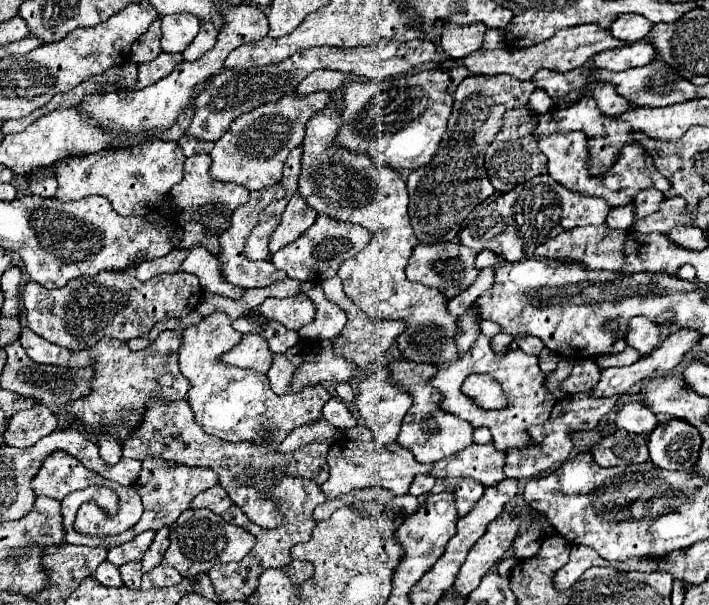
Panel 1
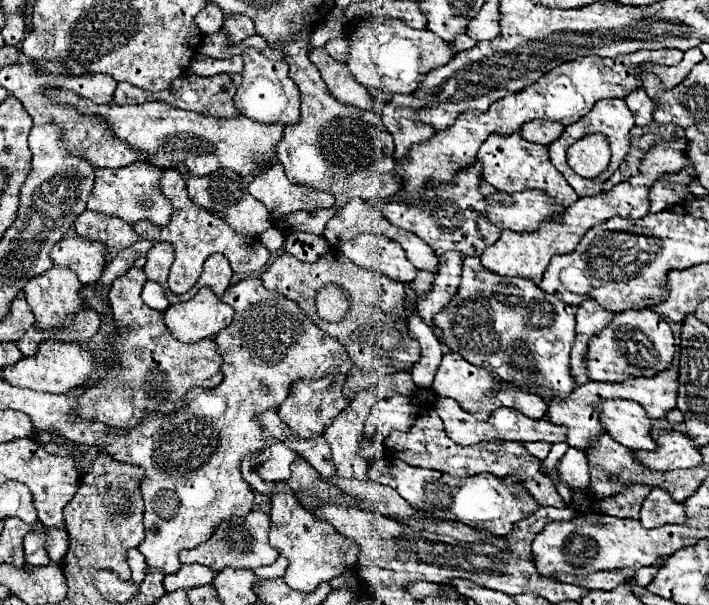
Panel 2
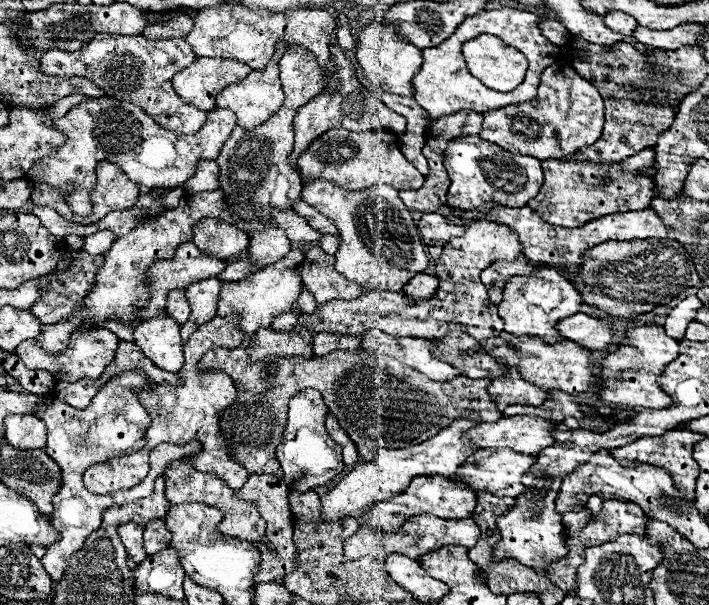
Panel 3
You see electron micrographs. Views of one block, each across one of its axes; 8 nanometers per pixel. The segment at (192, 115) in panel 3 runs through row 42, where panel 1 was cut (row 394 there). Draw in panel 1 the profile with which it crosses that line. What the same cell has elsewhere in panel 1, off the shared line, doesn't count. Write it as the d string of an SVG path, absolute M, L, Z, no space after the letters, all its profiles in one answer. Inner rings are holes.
M30 328L22 330L20 344L24 346L26 354L38 364L94 368L90 394L68 404L68 414L74 416L86 428L86 432L102 434L96 436L96 444L100 448L100 456L108 464L116 464L122 458L122 442L132 430L142 426L148 402L160 400L162 404L168 404L174 400L186 400L192 386L178 370L178 348L182 344L182 332L176 330L162 332L148 348L140 352L132 352L118 340L102 340L100 344L96 344L96 348L84 352L68 352L66 348L40 340L40 336L36 336Z

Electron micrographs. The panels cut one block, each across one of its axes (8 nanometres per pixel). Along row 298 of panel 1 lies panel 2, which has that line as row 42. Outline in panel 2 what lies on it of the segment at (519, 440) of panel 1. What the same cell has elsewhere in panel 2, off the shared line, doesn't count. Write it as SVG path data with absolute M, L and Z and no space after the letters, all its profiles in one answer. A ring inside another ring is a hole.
M376 18L376 20L362 20L354 26L348 26L350 36L350 54L348 54L348 68L354 78L366 88L378 88L386 94L412 94L418 90L424 76L448 64L456 54L450 50L450 44L440 40L430 30L412 30L404 22L394 18Z

